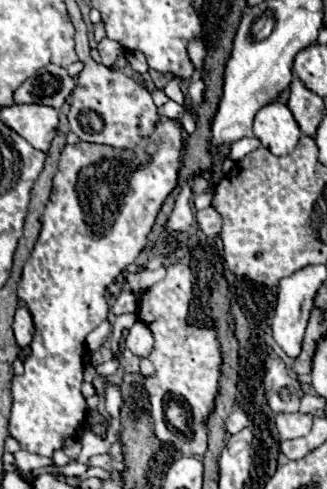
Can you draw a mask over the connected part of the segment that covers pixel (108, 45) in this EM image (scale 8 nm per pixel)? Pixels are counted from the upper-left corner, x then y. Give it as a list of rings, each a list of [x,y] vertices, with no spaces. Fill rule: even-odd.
[[[104,38],[98,42],[98,52],[102,56],[102,64],[104,66],[114,66],[116,58],[124,52],[124,48],[120,48],[120,44],[116,44],[114,40],[110,38]]]

